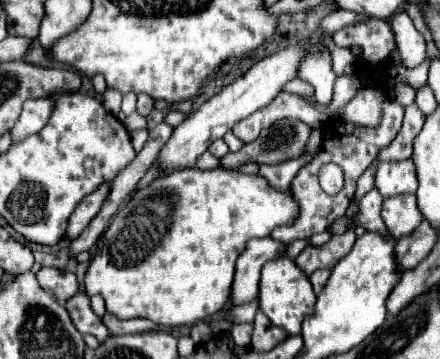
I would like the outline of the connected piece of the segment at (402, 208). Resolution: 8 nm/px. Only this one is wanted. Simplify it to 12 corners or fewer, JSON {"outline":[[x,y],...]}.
{"outline":[[416,196],[382,202],[382,220],[398,240],[420,220]]}

